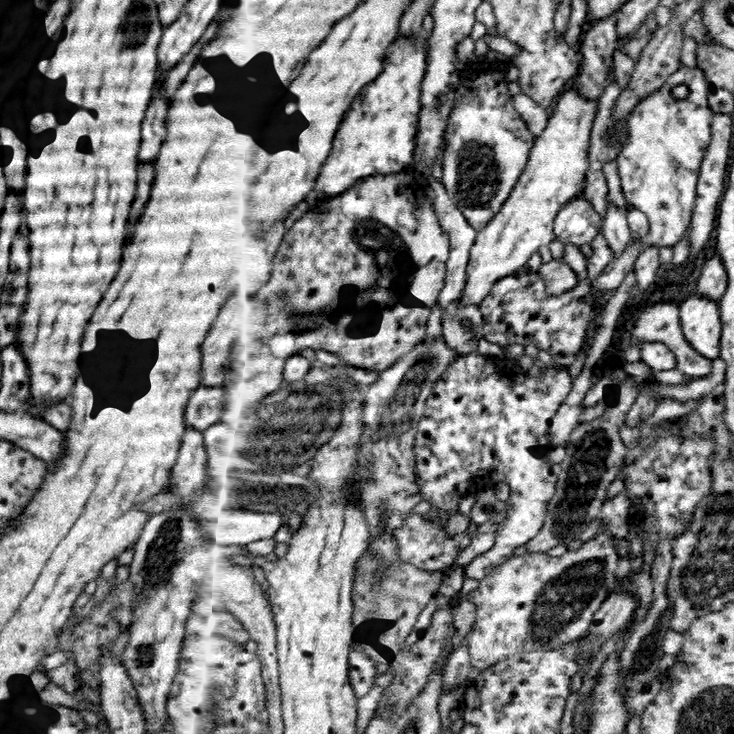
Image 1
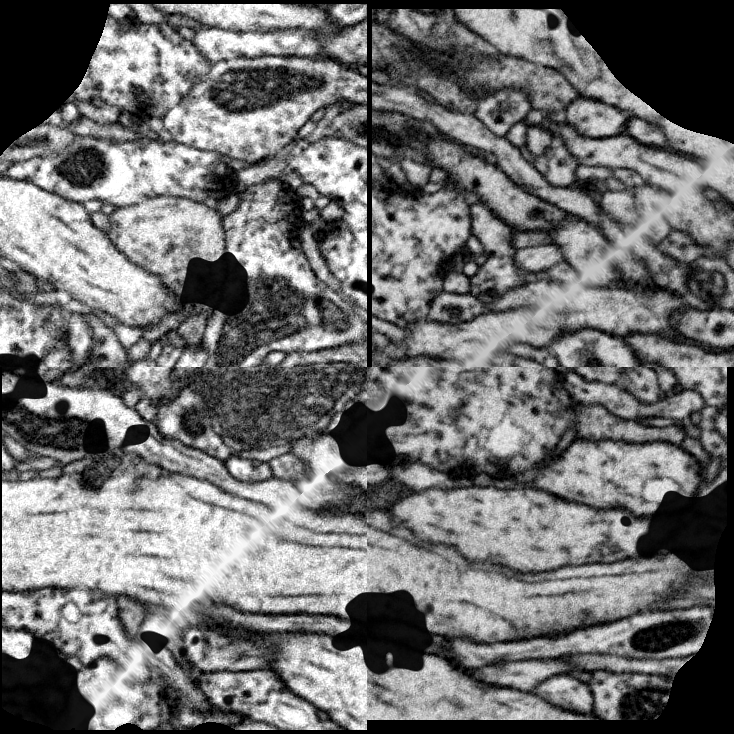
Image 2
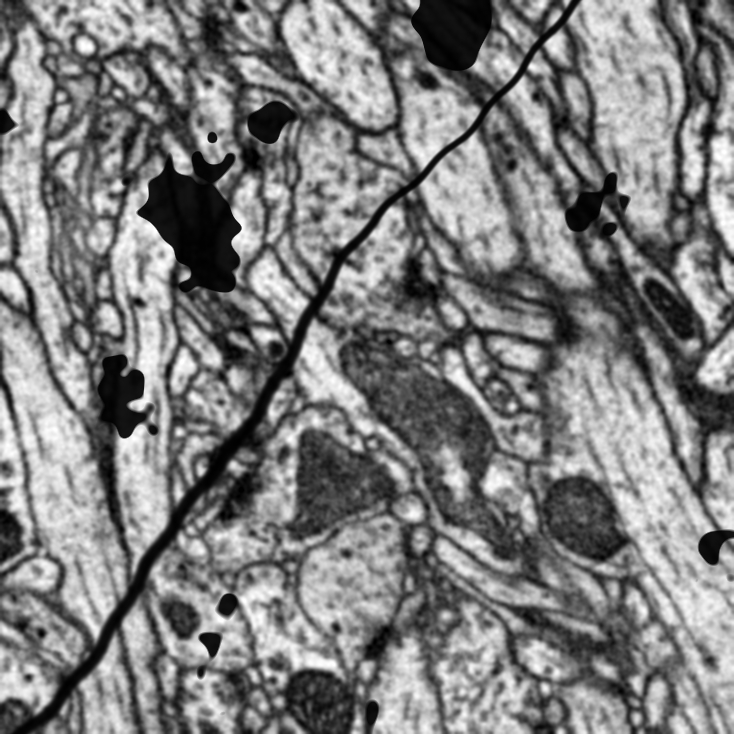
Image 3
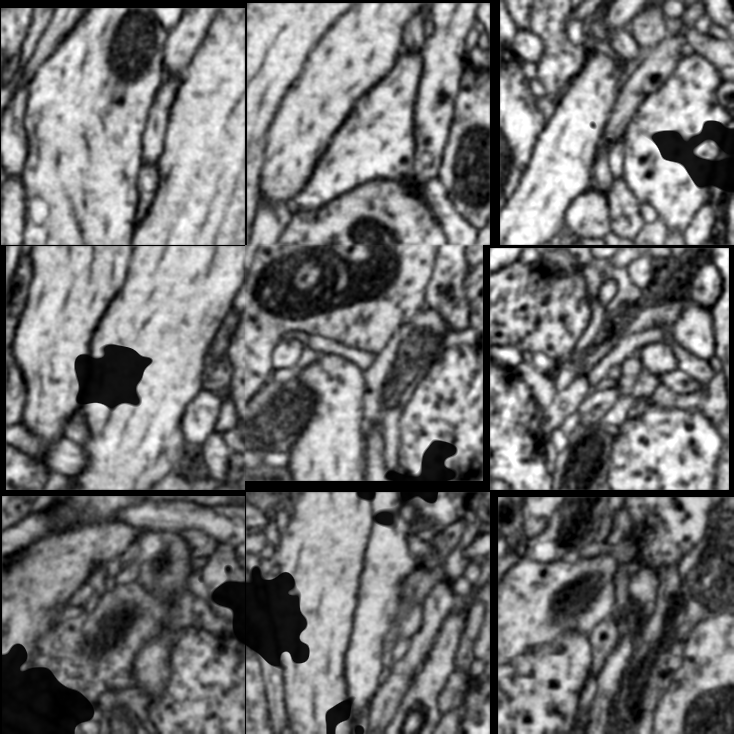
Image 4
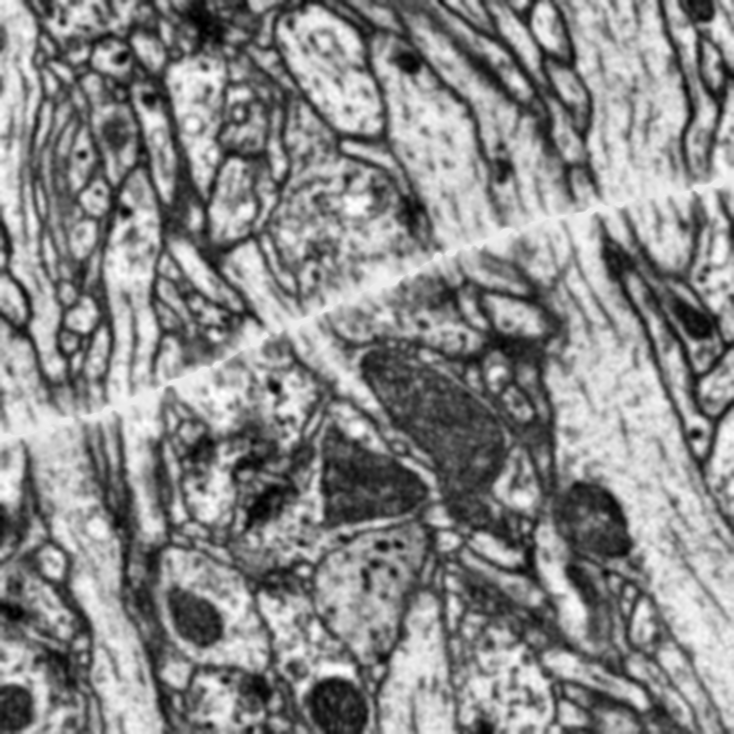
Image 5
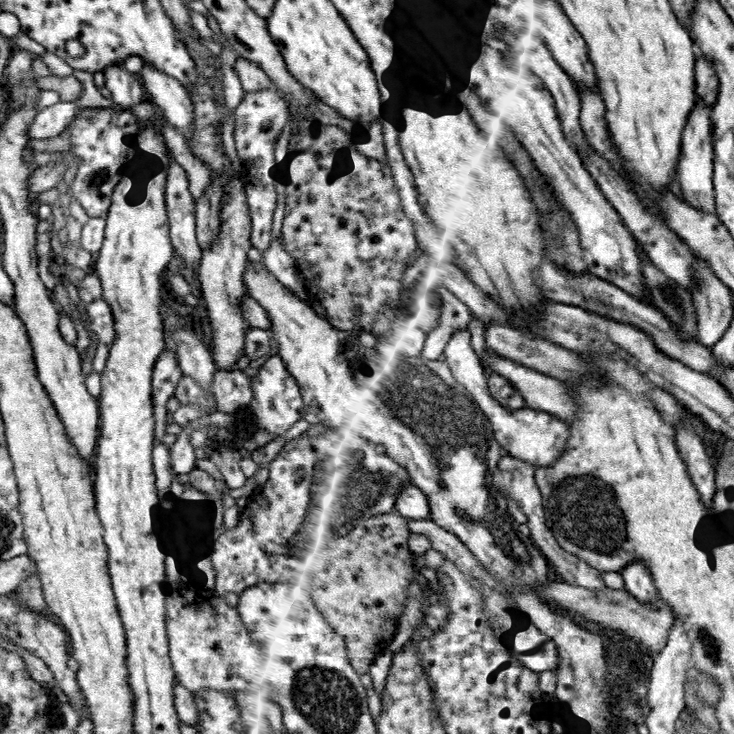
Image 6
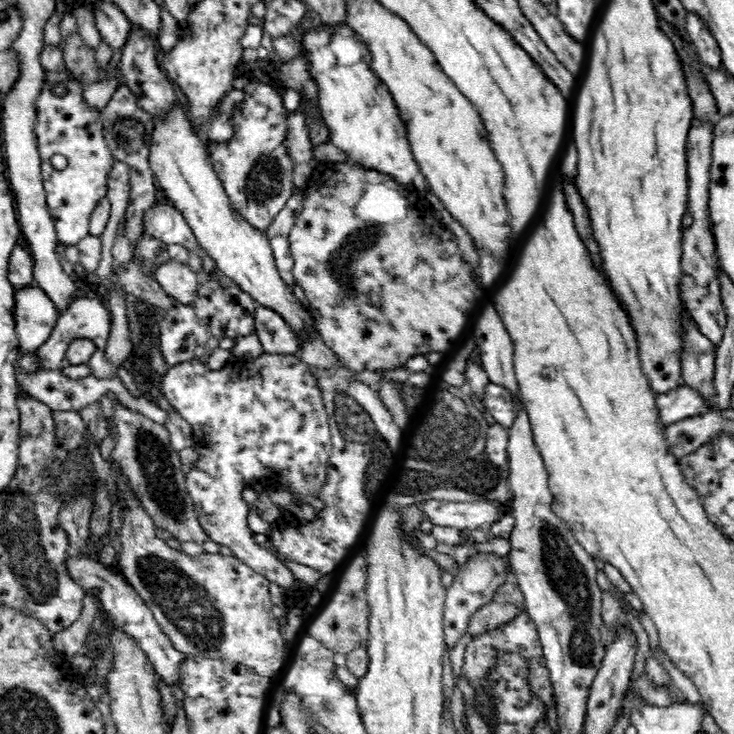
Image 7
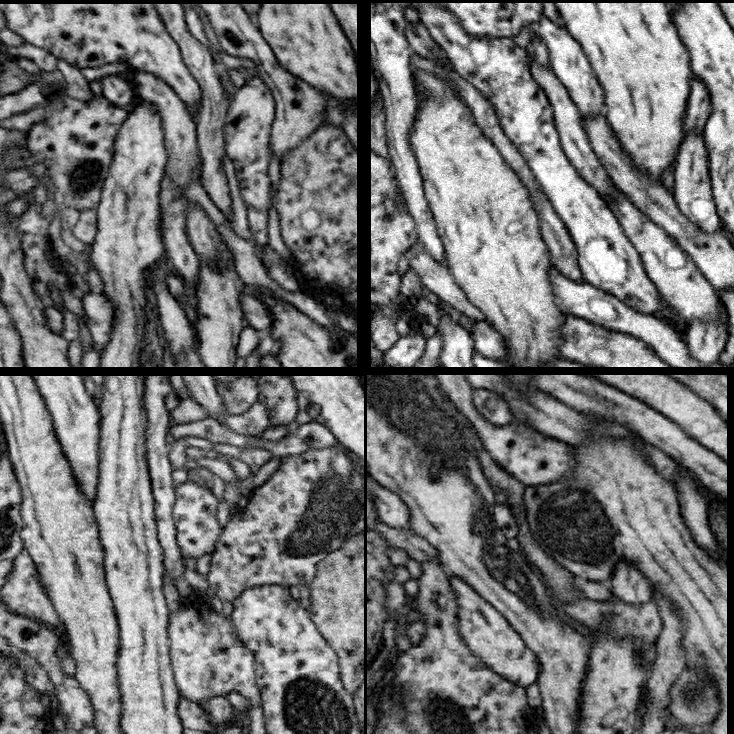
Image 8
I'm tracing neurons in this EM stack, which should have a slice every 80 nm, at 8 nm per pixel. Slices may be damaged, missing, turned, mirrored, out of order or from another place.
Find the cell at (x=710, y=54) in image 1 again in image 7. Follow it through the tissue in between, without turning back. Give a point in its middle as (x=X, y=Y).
(x=5, y=64)

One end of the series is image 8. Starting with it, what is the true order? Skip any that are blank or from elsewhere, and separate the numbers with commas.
8, 6, 3, 5, 2, 7, 1, 4

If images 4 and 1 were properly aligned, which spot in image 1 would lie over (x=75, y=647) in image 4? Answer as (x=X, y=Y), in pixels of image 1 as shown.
(x=74, y=636)

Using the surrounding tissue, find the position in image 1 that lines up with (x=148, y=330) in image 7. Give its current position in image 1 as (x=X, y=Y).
(x=591, y=332)

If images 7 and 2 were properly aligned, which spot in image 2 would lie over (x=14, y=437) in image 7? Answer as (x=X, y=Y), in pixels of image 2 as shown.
(x=495, y=39)

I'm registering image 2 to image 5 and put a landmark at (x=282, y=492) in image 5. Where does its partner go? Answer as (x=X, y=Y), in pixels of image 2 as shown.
(x=301, y=230)

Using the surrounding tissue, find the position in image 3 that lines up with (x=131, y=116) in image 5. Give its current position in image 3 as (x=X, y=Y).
(x=144, y=119)

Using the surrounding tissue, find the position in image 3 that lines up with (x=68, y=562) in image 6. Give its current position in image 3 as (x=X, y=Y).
(x=82, y=564)

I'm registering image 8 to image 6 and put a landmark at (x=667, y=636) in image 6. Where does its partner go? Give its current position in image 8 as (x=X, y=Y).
(x=656, y=651)

